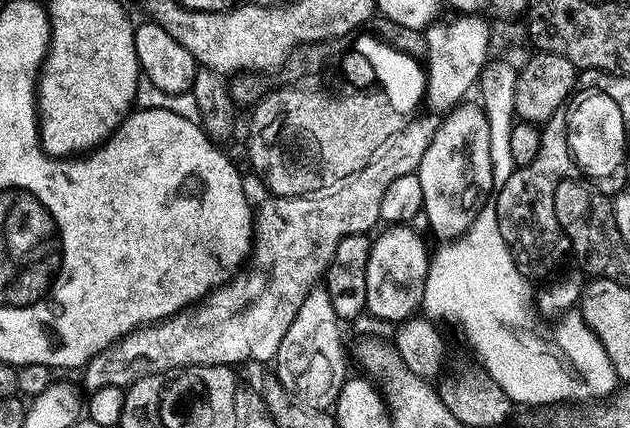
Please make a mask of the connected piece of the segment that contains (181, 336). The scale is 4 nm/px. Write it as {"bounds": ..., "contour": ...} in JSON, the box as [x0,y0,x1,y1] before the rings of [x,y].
{"bounds":[82,118,438,392],"contour":[[[416,118],[413,120],[405,121],[404,126],[396,135],[394,135],[388,142],[387,146],[376,155],[376,159],[371,162],[366,168],[362,168],[360,174],[355,174],[354,177],[348,179],[347,182],[336,187],[331,192],[317,194],[306,198],[277,198],[275,196],[268,196],[268,199],[261,204],[260,210],[255,211],[254,214],[254,255],[252,258],[252,265],[254,268],[248,274],[248,279],[245,282],[237,281],[235,285],[228,284],[223,288],[217,289],[214,293],[207,297],[207,300],[201,301],[193,314],[189,312],[182,312],[177,316],[170,318],[157,325],[155,328],[144,328],[139,332],[133,333],[127,340],[121,341],[119,344],[112,347],[112,349],[100,354],[97,358],[92,358],[87,366],[83,367],[82,375],[84,374],[84,386],[88,392],[100,390],[102,388],[110,388],[117,384],[128,384],[137,378],[144,378],[147,374],[167,374],[177,370],[184,369],[185,366],[231,366],[233,368],[239,367],[239,362],[268,362],[271,363],[275,359],[278,352],[278,344],[282,344],[282,336],[286,336],[286,331],[289,330],[290,324],[294,324],[294,320],[298,316],[298,308],[302,308],[302,303],[306,301],[306,296],[312,291],[315,286],[327,275],[328,266],[332,262],[334,252],[338,248],[338,244],[346,236],[351,234],[368,234],[372,232],[375,226],[380,222],[380,209],[382,208],[382,196],[386,196],[386,188],[390,188],[390,184],[394,184],[394,180],[398,180],[398,176],[406,176],[407,174],[415,174],[419,171],[422,164],[422,158],[426,156],[426,150],[432,144],[432,138],[437,134],[438,122],[432,118]]]}

